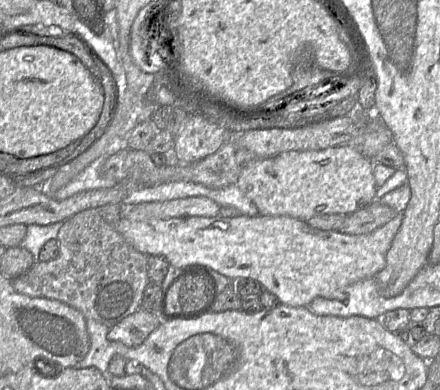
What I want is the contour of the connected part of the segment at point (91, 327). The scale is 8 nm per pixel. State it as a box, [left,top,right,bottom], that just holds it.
[76,319,129,374]

